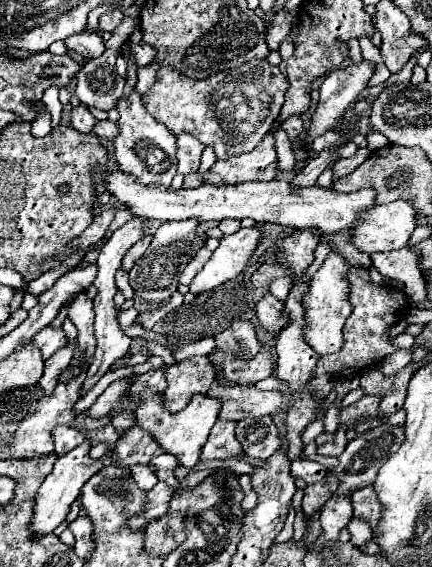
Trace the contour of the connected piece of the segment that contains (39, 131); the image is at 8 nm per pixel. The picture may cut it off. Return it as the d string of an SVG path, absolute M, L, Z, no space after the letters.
M38 104L38 118L31 123L31 134L37 138L46 136L52 129L51 115L44 104Z

